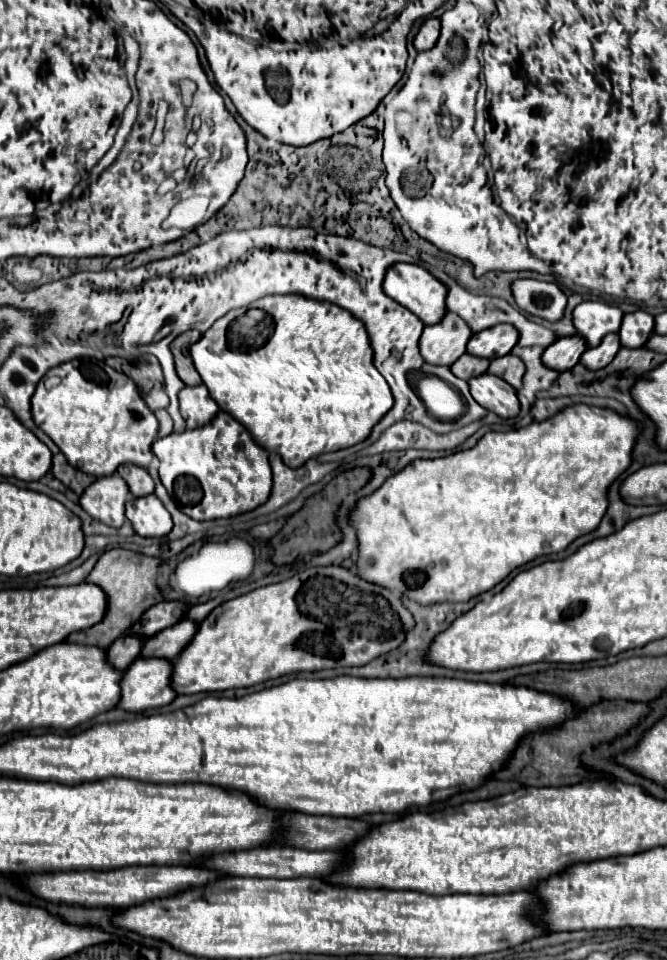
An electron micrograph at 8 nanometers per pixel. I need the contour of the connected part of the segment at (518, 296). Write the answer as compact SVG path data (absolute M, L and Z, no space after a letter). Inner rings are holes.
M518 279L512 283L512 293L518 307L546 321L560 321L566 309L566 295L556 283Z

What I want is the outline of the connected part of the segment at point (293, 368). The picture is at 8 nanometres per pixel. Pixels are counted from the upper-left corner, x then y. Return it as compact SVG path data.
M268 295L262 297L258 301L254 301L248 307L242 309L234 309L230 313L226 313L224 317L220 317L204 335L198 343L192 345L190 349L192 361L196 371L200 373L204 385L208 387L212 399L220 405L222 411L226 411L228 415L232 415L238 423L242 423L252 439L264 447L266 451L274 451L282 457L282 461L288 467L300 467L302 463L306 463L308 459L320 455L320 453L328 453L328 451L338 451L338 449L346 449L352 447L360 441L364 441L372 427L388 413L388 409L392 407L392 393L390 387L386 383L386 379L378 373L378 369L374 367L374 351L370 345L370 337L368 331L364 329L364 323L360 323L352 313L348 313L346 309L326 303L326 301L314 301L314 299L306 299L302 295Z

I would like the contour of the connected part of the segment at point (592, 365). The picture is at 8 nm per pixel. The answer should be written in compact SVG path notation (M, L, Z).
M610 333L610 335L606 335L604 339L602 339L602 343L598 345L598 347L594 347L594 349L588 349L584 355L582 355L582 363L586 363L586 367L588 369L602 369L602 367L606 367L614 357L616 357L616 353L620 351L620 343L618 343L618 333Z

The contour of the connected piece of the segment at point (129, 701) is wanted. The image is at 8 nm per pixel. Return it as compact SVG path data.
M136 659L122 675L120 701L116 707L140 713L168 705L176 693L170 685L172 665L166 659Z

